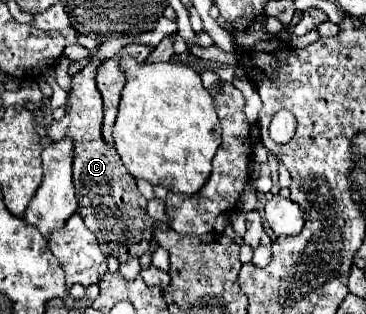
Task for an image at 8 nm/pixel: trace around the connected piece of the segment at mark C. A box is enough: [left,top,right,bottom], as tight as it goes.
[47,62,155,262]

